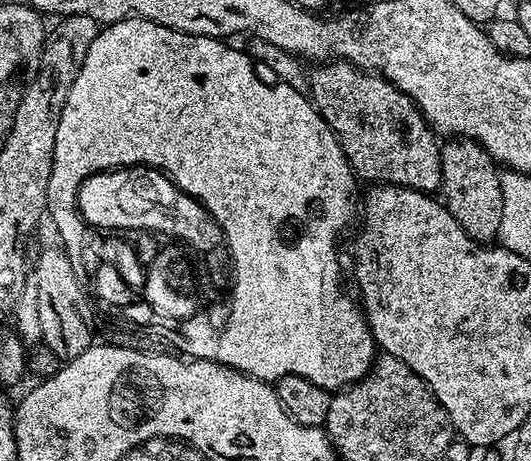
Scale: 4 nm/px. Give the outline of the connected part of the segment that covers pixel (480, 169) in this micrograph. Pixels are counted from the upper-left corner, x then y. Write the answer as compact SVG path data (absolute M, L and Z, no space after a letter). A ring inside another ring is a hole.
M471 139L449 140L441 150L440 162L444 175L442 201L447 205L449 213L454 215L454 219L458 219L459 228L463 229L473 242L495 242L500 236L504 206L504 192L500 186L502 173L498 162L477 141Z

